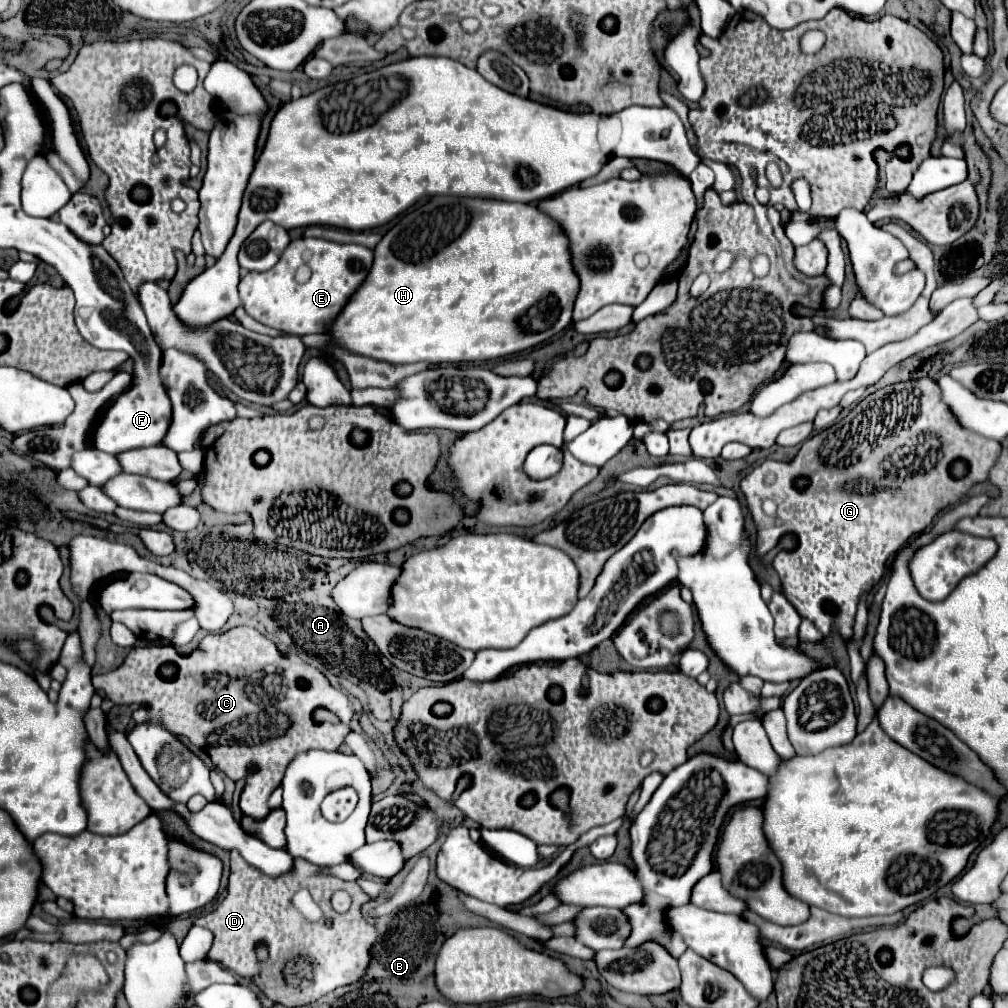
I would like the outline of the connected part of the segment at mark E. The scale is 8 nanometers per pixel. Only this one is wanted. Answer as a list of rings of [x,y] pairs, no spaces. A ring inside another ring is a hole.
[[[320,238],[292,240],[274,268],[270,268],[268,272],[250,272],[240,280],[240,298],[242,298],[244,310],[254,320],[258,320],[258,322],[262,322],[266,326],[278,328],[278,330],[282,330],[286,334],[296,334],[296,336],[324,334],[328,330],[328,326],[332,324],[332,320],[336,320],[336,316],[342,312],[342,308],[346,306],[350,296],[366,280],[366,276],[368,276],[368,272],[372,268],[372,260],[374,260],[374,252],[370,248],[366,248],[366,246],[360,246],[360,244],[338,244],[338,242],[320,240]],[[302,264],[310,266],[312,276],[310,276],[308,282],[298,284],[294,280],[294,276],[296,276],[296,270]]]

